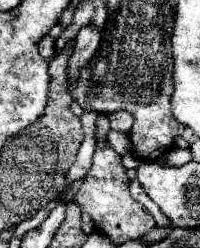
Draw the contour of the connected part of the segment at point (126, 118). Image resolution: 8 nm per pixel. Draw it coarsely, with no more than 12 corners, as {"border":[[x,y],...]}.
{"border":[[126,110],[112,112],[112,130],[130,132],[134,116]]}

